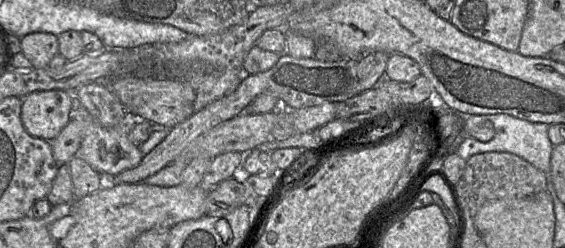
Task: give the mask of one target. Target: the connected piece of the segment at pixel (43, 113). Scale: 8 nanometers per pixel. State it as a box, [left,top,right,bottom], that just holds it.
[21,90,72,141]

